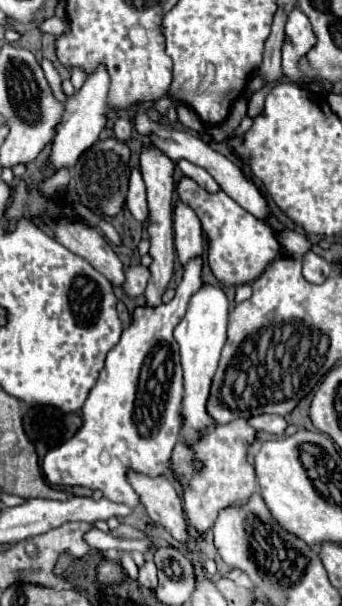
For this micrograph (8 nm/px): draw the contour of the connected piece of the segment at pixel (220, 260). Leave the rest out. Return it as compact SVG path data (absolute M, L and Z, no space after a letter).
M182 178L178 184L178 196L180 200L186 200L186 204L190 204L190 208L202 222L202 230L210 238L208 262L220 284L228 286L254 282L264 272L264 268L278 256L280 246L272 228L262 220L254 218L242 206L238 206L226 192L208 194L194 180Z

